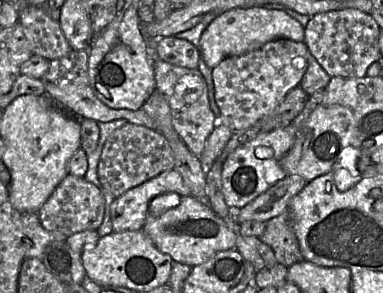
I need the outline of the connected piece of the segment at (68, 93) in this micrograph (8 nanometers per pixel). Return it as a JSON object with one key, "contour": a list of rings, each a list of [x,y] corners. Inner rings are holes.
{"contour":[[[72,50],[64,57],[51,60],[47,72],[41,78],[45,87],[45,93],[55,100],[57,105],[62,105],[63,109],[69,109],[77,118],[91,118],[102,122],[126,119],[133,124],[143,125],[156,130],[155,121],[143,108],[138,110],[112,108],[96,96],[89,79],[89,52]]]}

